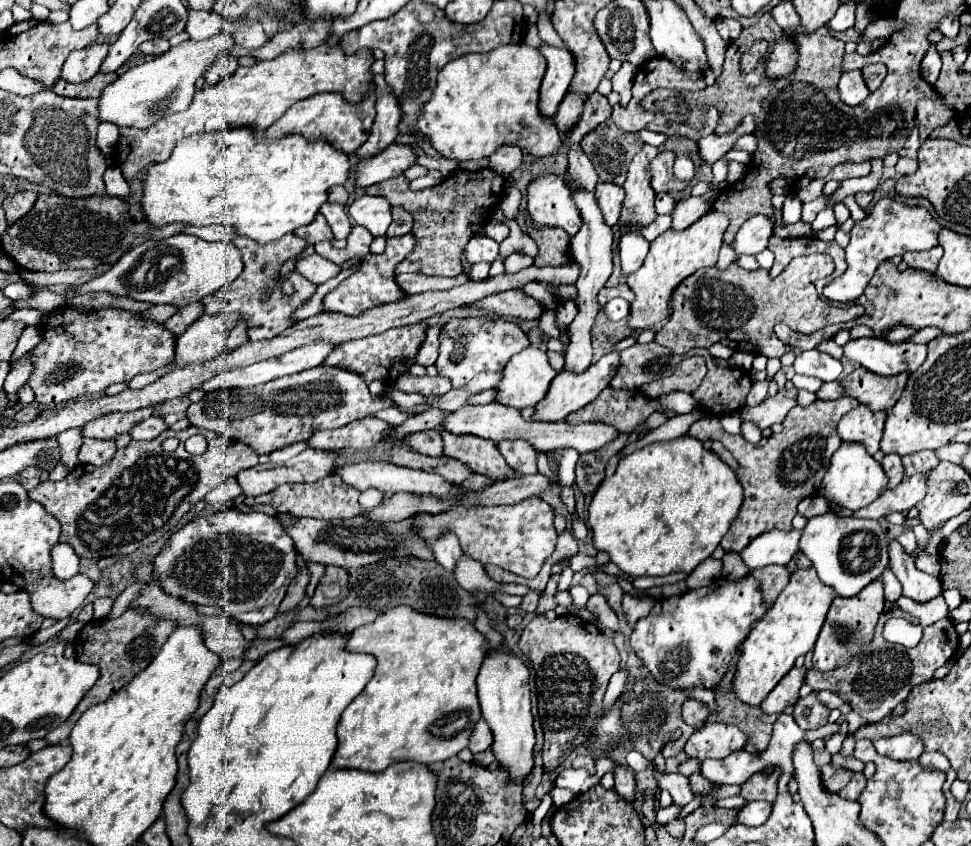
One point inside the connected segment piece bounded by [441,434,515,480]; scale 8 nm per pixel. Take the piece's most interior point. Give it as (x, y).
(482, 456)

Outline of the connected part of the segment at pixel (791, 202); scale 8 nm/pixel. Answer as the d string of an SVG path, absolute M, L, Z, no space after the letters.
M795 192L793 198L787 198L783 204L783 222L785 220L787 220L787 224L799 222L801 220L801 208L803 208L803 202L799 200L799 196Z

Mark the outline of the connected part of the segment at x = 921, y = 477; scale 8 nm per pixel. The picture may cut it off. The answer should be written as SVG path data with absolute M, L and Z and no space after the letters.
M921 472L921 474L915 474L915 476L907 478L907 480L903 480L897 488L887 490L879 500L869 504L867 508L857 510L853 516L879 520L879 518L887 516L889 512L895 512L895 510L897 512L905 512L905 510L913 508L927 494L927 476L929 474Z

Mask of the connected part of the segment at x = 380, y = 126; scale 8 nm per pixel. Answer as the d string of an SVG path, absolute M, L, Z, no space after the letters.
M375 74L373 82L377 84L377 118L375 118L375 124L373 124L369 140L363 146L359 146L359 150L355 150L355 156L359 160L379 154L399 134L397 132L397 124L401 120L399 104L395 100L395 96L391 94L391 88L387 86L383 74Z

